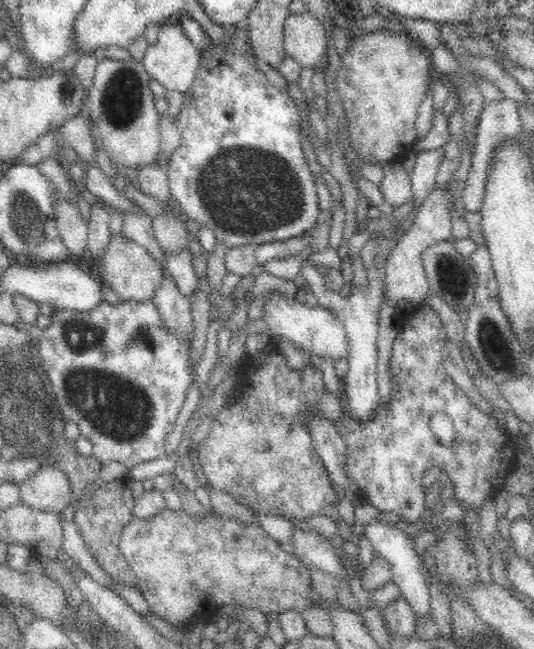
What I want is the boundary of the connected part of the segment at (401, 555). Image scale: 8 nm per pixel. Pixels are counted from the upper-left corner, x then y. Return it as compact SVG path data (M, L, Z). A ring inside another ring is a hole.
M372 521L366 525L363 534L370 540L371 545L378 549L378 553L382 557L386 557L386 561L392 565L392 580L402 590L403 598L411 606L415 617L417 619L433 618L430 606L430 590L425 585L421 575L419 558L413 548L414 542L411 541L411 538L406 533L396 529L394 524L378 523L377 521Z

